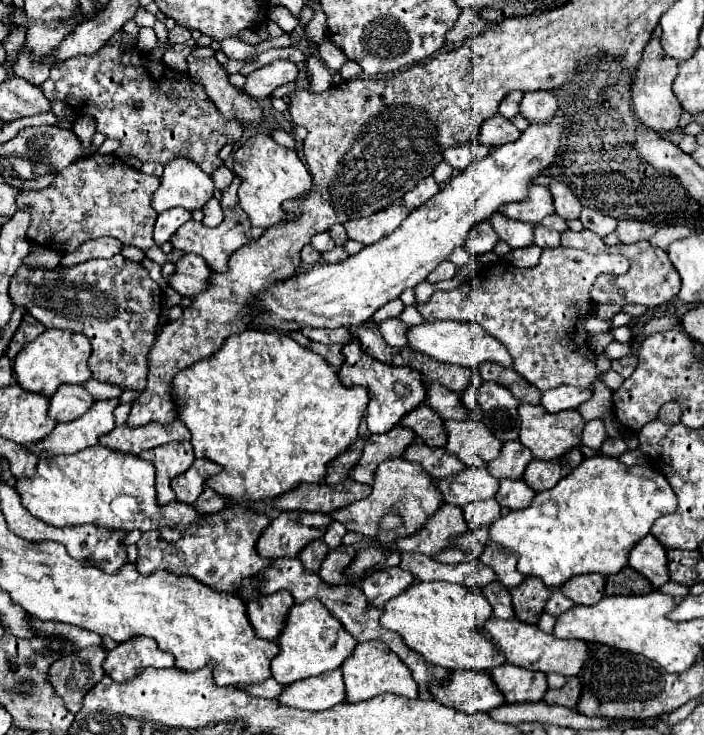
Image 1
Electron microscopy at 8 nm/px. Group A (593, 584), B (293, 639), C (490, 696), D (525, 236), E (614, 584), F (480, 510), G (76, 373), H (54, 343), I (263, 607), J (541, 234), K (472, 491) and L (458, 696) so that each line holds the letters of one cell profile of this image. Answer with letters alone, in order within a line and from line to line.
A
B
C L
D
E
F
G H
I
J
K

